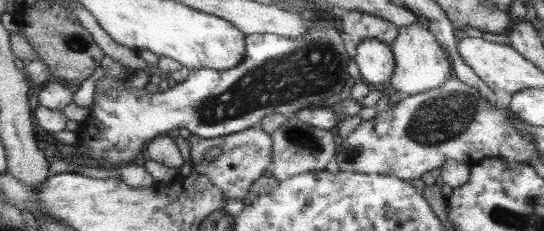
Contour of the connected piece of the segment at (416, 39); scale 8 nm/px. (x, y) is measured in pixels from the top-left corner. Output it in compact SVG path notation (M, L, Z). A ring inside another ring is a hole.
M422 21L410 24L410 26L402 26L391 49L396 58L397 68L389 84L399 94L407 97L433 90L433 88L441 87L442 84L449 82L450 76L452 76L451 62L446 60L447 54L440 50L436 36L430 32L428 26L422 26Z

